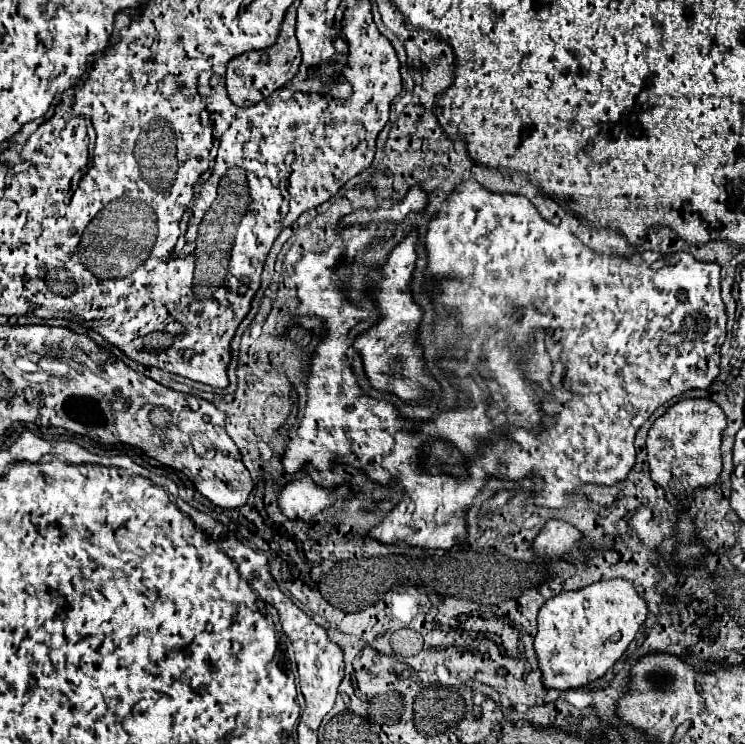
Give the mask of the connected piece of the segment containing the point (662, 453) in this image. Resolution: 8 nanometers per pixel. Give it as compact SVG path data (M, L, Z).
M687 398L673 404L663 416L659 416L647 436L649 470L665 490L677 484L691 492L699 486L711 486L721 474L721 438L727 428L727 418L717 402L707 398Z

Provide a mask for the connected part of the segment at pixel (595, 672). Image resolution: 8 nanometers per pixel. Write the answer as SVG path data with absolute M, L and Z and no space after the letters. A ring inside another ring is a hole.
M623 578L603 580L575 592L561 592L547 600L539 610L535 636L535 654L545 676L543 686L565 692L589 686L605 676L631 644L645 616L647 606L643 598Z

